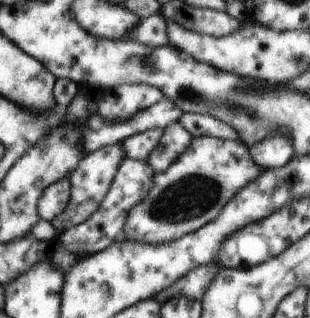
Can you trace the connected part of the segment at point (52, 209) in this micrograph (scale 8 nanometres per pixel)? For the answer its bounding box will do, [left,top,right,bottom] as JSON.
[37,177,70,221]

